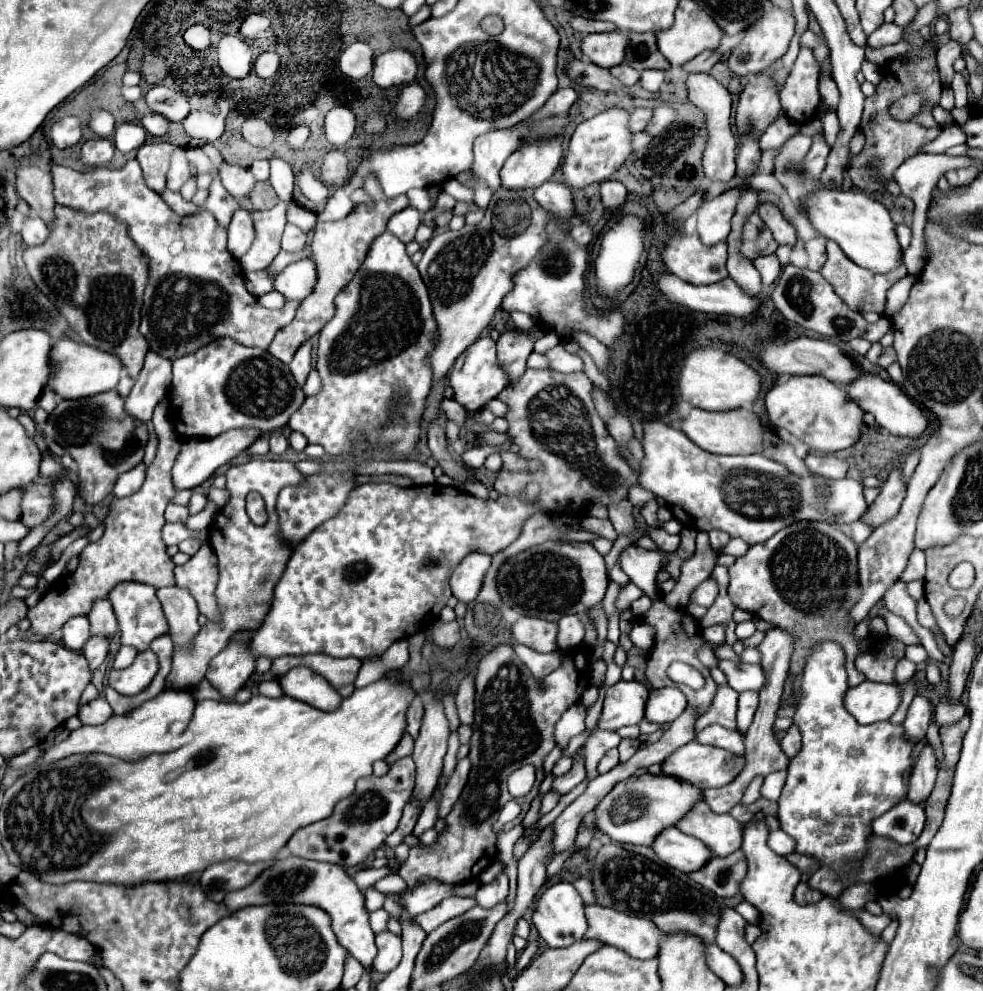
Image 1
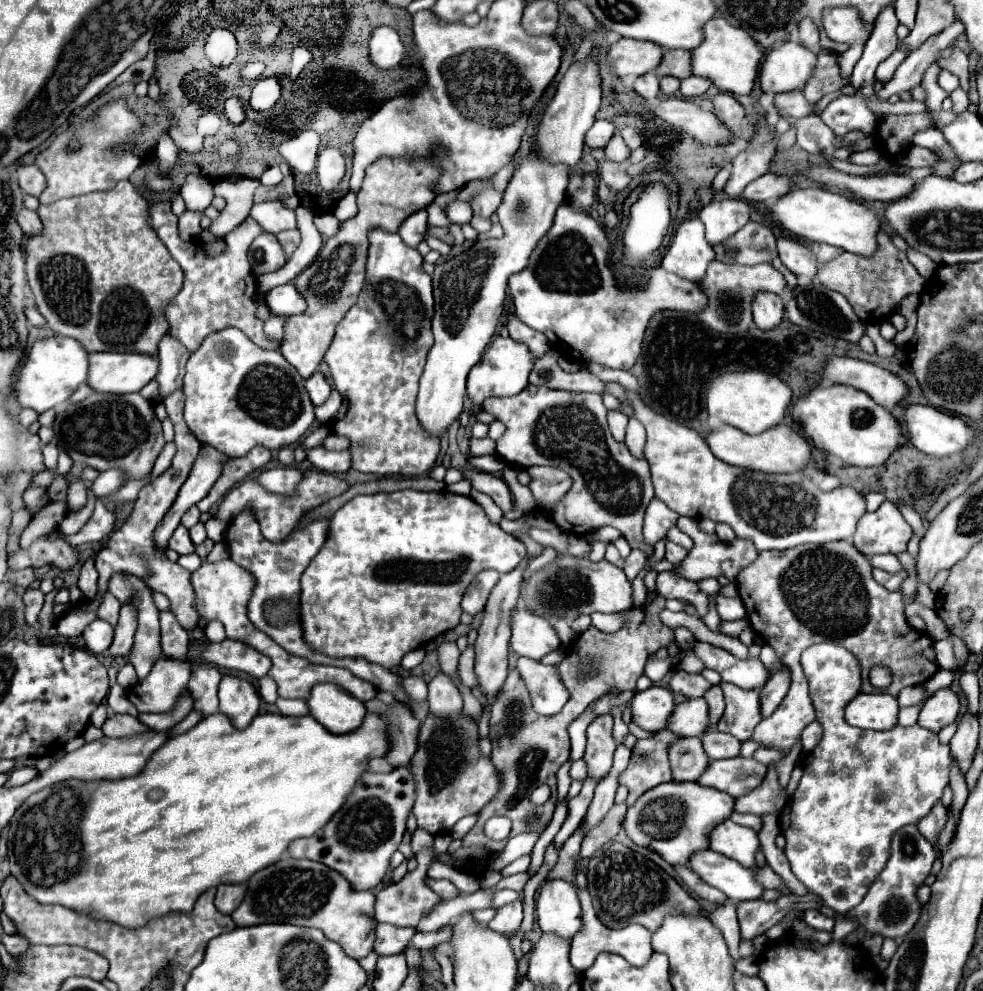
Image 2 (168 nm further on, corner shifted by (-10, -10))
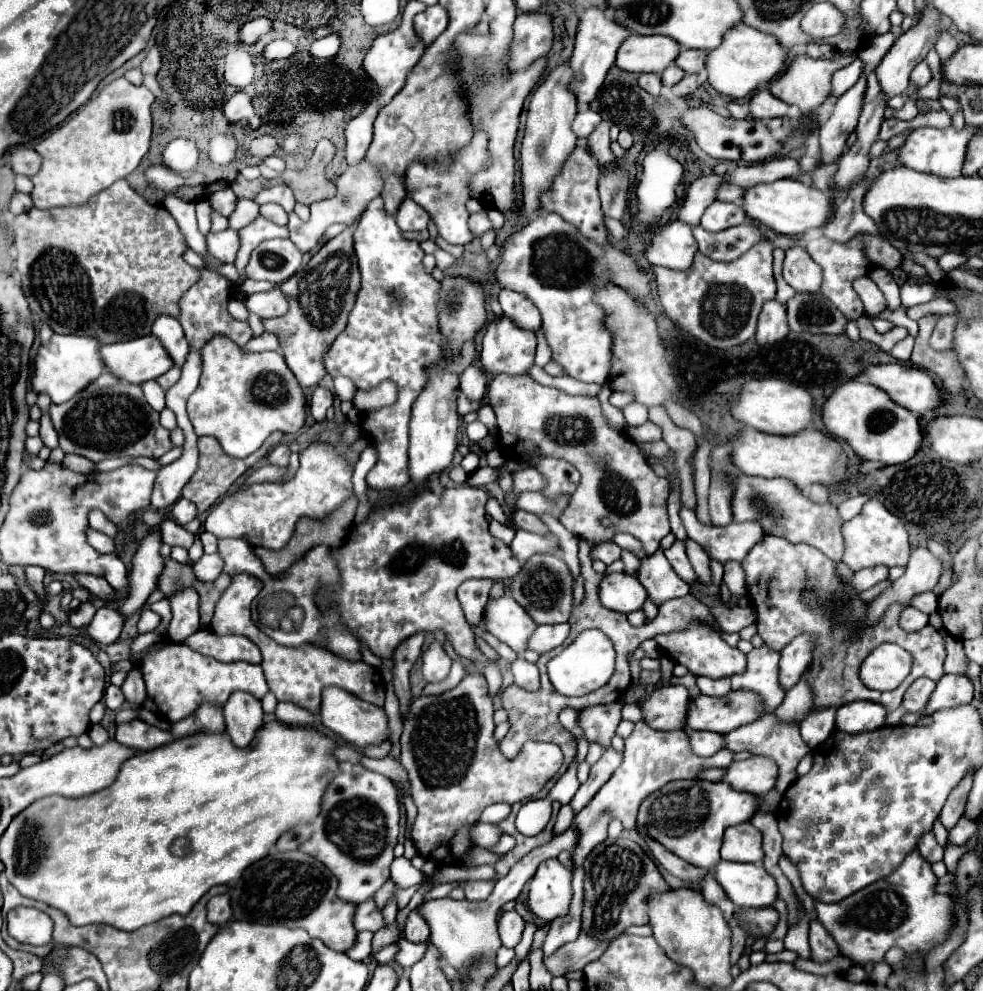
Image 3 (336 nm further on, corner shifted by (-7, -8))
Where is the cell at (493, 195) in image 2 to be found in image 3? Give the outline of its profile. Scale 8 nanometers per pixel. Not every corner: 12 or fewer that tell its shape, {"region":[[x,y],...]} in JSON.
{"region":[[487,210],[469,216],[469,230],[475,236],[491,230]]}

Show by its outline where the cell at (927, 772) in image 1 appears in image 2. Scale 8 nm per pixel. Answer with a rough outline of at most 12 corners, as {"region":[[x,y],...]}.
{"region":[[942,802],[918,822],[918,830],[930,844],[938,844],[948,810]]}

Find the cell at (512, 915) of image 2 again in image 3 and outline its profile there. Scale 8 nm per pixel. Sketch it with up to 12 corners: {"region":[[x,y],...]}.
{"region":[[511,910],[497,918],[503,946],[515,948],[521,940],[523,918]]}

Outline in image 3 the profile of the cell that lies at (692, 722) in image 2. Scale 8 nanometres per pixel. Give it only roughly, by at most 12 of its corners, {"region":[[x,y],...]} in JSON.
{"region":[[699,694],[685,726],[727,734],[763,714],[757,694]]}

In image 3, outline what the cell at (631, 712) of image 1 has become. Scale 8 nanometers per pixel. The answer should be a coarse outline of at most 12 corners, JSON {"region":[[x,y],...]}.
{"region":[[655,688],[641,704],[653,730],[685,728],[689,692]]}

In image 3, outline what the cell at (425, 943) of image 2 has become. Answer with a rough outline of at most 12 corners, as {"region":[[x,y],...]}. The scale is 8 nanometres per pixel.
{"region":[[389,944],[377,952],[379,964],[389,964],[399,952],[399,944]]}

